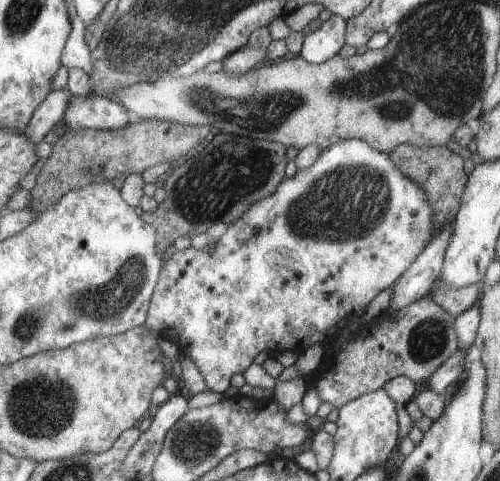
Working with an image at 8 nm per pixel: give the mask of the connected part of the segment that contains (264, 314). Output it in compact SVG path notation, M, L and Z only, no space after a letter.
M346 139L337 142L332 147L325 148L320 158L310 168L298 170L290 178L285 177L274 194L258 200L240 216L240 219L228 224L225 233L214 246L206 248L204 252L192 247L182 252L174 252L160 272L150 304L149 320L146 320L145 325L153 329L158 338L162 336L162 339L174 342L180 354L187 355L196 363L210 391L225 393L232 386L233 376L243 373L260 352L276 355L284 350L292 350L300 353L322 340L332 338L342 328L346 328L346 324L352 320L350 316L352 312L364 310L376 294L380 294L382 290L392 286L398 278L401 278L418 255L429 246L435 234L433 216L433 205L430 204L430 196L426 196L426 188L410 180L410 176L406 176L394 164L389 153L378 152L362 139Z

